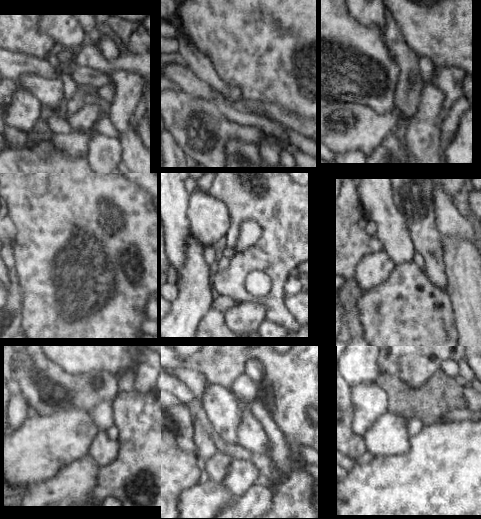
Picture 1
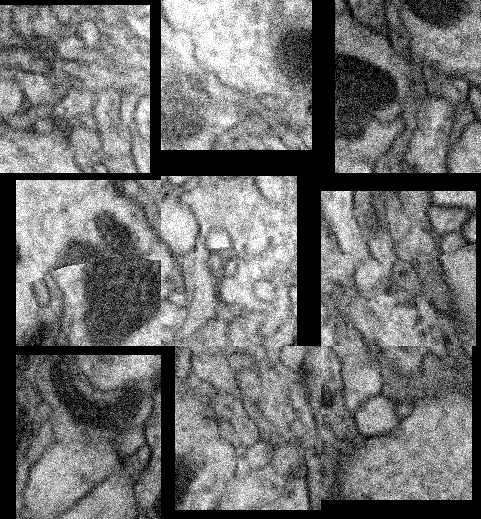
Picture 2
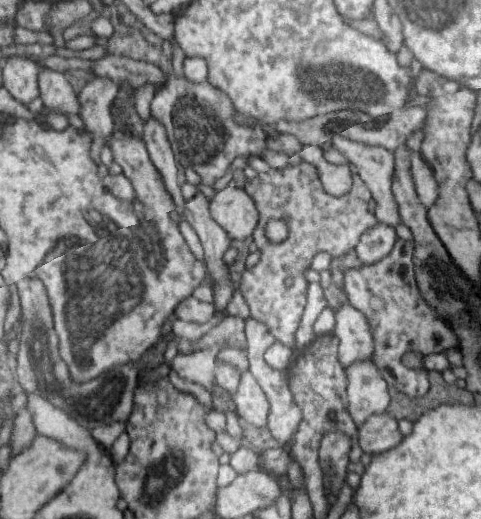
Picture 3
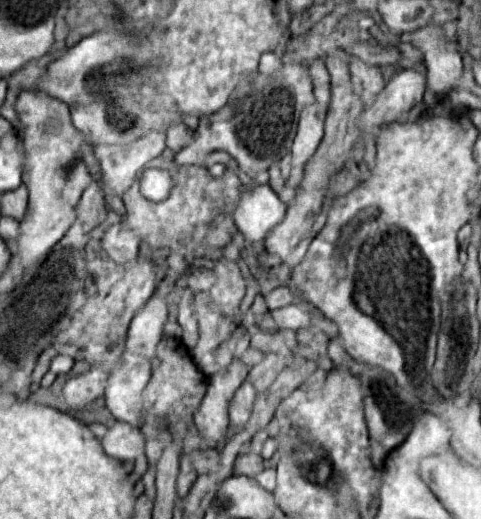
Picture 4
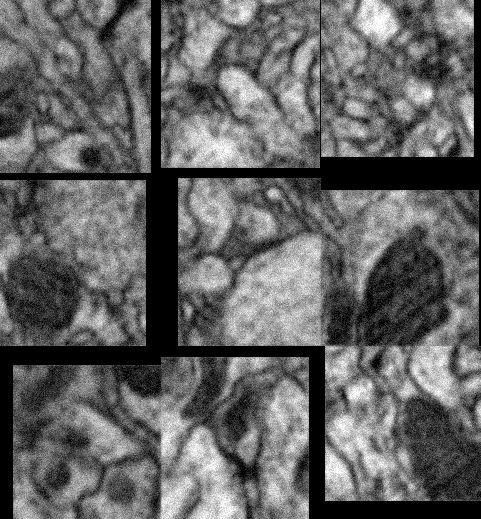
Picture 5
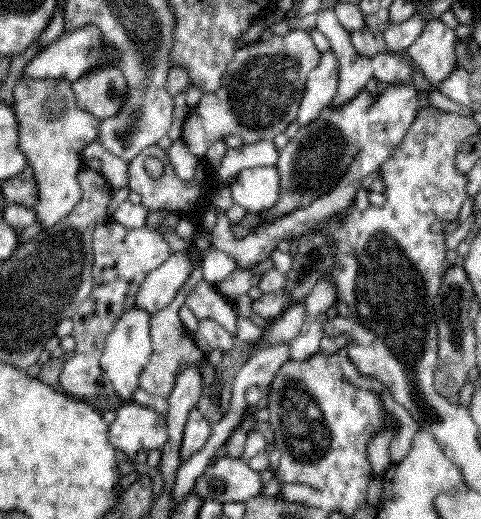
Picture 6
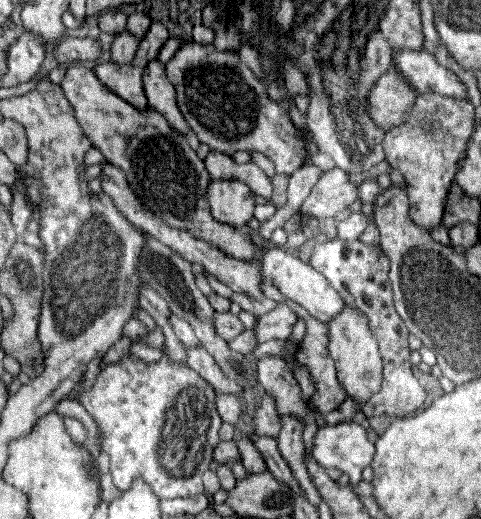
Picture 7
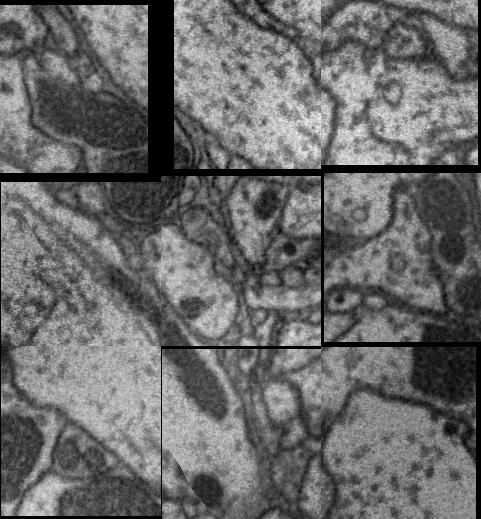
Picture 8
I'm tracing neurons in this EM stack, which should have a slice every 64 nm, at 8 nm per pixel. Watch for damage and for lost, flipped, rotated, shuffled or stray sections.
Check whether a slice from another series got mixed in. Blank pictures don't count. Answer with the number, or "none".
8

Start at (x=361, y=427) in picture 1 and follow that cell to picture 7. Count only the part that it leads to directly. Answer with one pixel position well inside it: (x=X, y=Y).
(x=358, y=361)

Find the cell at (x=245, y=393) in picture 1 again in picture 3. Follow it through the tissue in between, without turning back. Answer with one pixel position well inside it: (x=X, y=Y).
(x=252, y=404)

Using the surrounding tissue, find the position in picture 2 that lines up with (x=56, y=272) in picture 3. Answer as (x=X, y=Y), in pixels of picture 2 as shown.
(x=75, y=281)

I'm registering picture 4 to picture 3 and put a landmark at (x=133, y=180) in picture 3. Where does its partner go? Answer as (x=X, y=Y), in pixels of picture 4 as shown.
(x=332, y=175)

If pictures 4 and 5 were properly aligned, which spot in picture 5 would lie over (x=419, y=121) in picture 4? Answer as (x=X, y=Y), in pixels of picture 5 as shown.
(x=220, y=116)

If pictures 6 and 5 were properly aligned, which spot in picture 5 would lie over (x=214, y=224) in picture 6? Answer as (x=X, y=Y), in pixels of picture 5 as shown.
(x=421, y=51)

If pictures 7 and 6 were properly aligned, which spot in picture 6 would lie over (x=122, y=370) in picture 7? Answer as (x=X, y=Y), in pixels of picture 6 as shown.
(x=355, y=387)

